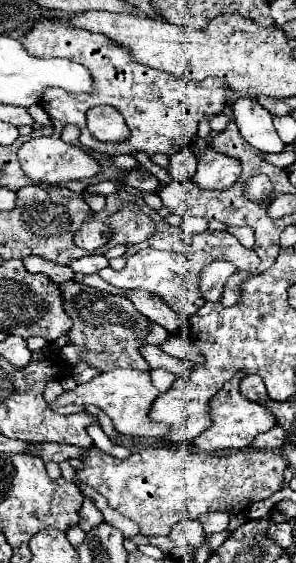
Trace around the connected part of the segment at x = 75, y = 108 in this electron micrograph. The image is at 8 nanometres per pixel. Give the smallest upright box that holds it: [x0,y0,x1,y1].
[20,20,228,156]

